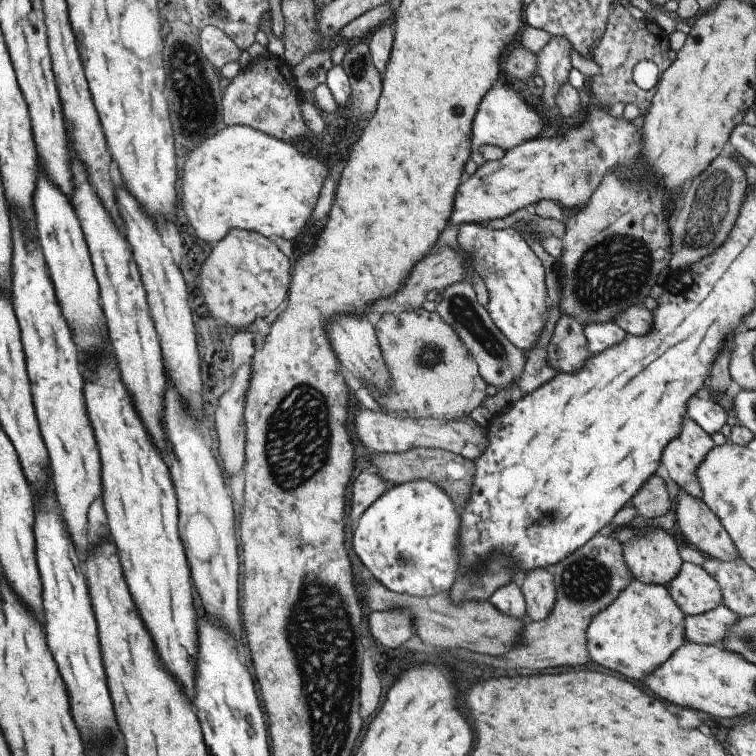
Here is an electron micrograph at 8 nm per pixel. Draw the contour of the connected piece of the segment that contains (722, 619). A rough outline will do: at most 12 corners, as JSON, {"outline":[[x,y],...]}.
{"outline":[[723,605],[686,615],[685,640],[722,641],[739,618]]}

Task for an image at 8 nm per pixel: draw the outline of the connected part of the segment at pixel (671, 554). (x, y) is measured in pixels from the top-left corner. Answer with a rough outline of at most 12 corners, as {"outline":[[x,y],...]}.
{"outline":[[655,528],[622,546],[635,580],[664,585],[683,564],[677,538]]}

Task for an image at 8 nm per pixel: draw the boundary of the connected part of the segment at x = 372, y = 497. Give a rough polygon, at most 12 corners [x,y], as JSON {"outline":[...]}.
{"outline":[[376,470],[352,482],[350,516],[354,522],[385,492]]}

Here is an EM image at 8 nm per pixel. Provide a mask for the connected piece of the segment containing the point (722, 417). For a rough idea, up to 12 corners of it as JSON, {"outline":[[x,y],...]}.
{"outline":[[696,394],[687,415],[708,435],[719,432],[729,414],[708,396]]}

